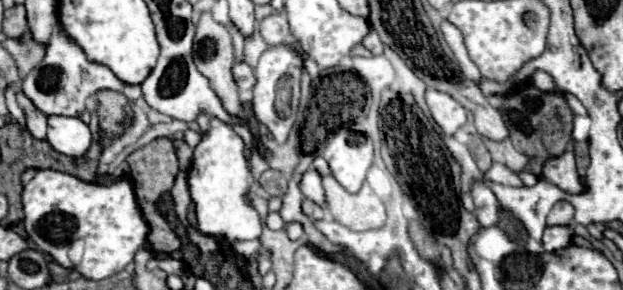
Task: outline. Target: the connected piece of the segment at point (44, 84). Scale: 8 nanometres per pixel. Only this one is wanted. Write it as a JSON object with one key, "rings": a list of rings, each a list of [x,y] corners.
{"rings":[[[62,31],[54,33],[50,39],[50,47],[46,49],[46,57],[38,67],[34,67],[22,81],[22,91],[26,97],[44,113],[44,115],[66,115],[80,117],[88,105],[88,101],[102,89],[124,89],[122,83],[108,67],[88,61],[84,51],[72,43]]]}

